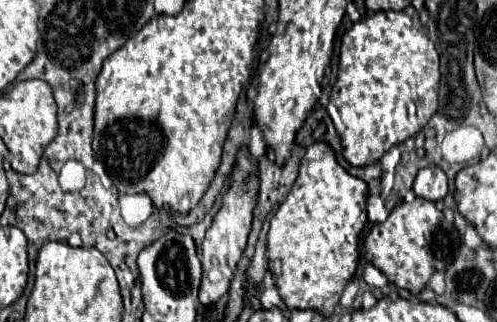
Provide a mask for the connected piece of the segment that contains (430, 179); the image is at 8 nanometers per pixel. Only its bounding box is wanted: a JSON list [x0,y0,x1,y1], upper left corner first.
[414,165,448,201]

